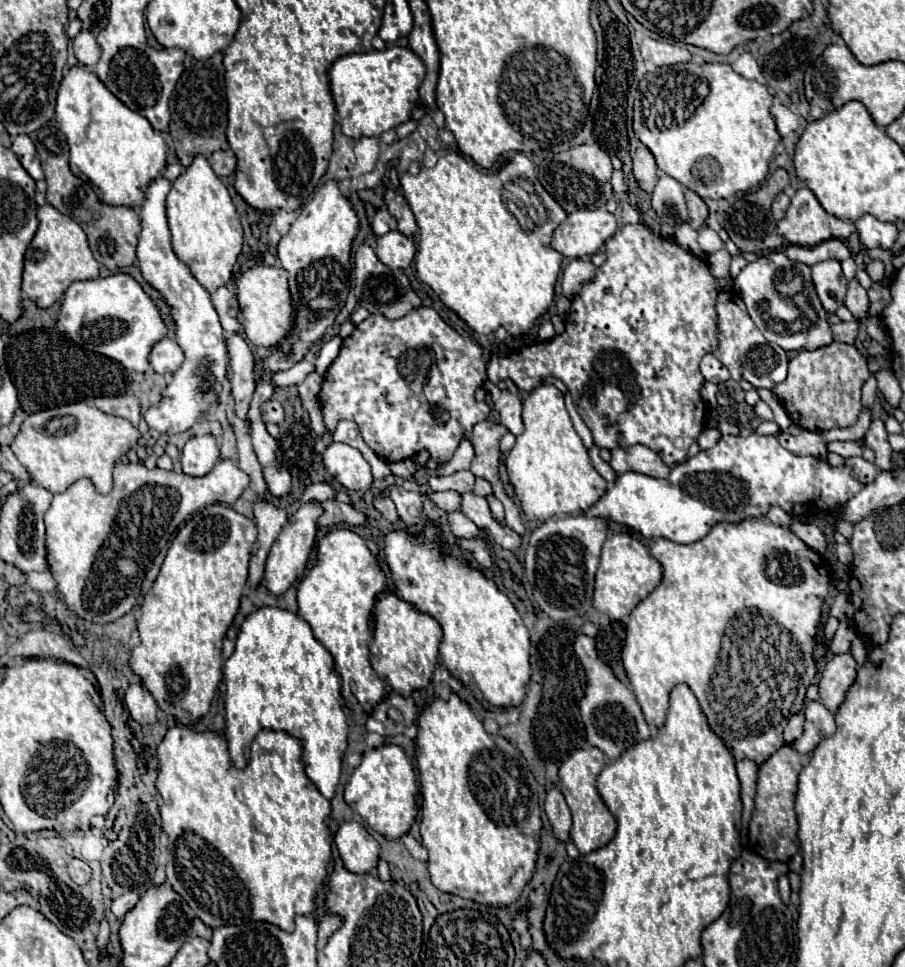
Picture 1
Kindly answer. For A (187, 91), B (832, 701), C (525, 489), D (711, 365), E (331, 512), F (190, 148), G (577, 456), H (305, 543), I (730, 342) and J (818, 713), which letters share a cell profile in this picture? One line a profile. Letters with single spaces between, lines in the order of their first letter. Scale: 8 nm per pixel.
A F
B
C G
D
E
H
I
J

